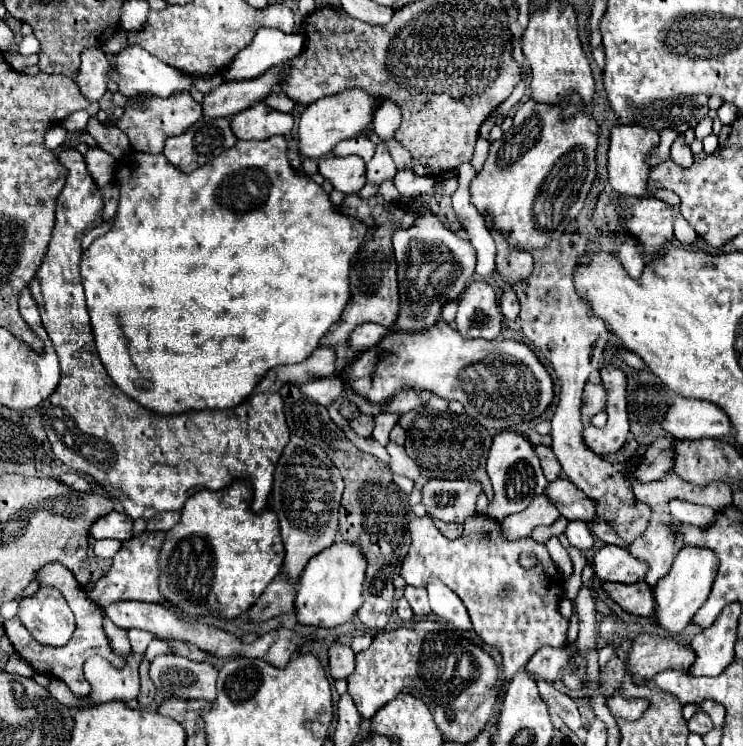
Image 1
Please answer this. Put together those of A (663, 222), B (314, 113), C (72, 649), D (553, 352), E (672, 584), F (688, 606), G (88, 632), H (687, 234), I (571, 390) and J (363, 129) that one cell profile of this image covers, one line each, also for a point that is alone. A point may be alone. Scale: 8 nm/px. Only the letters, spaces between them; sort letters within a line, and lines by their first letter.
A
B J
C G
D I
E F
H

